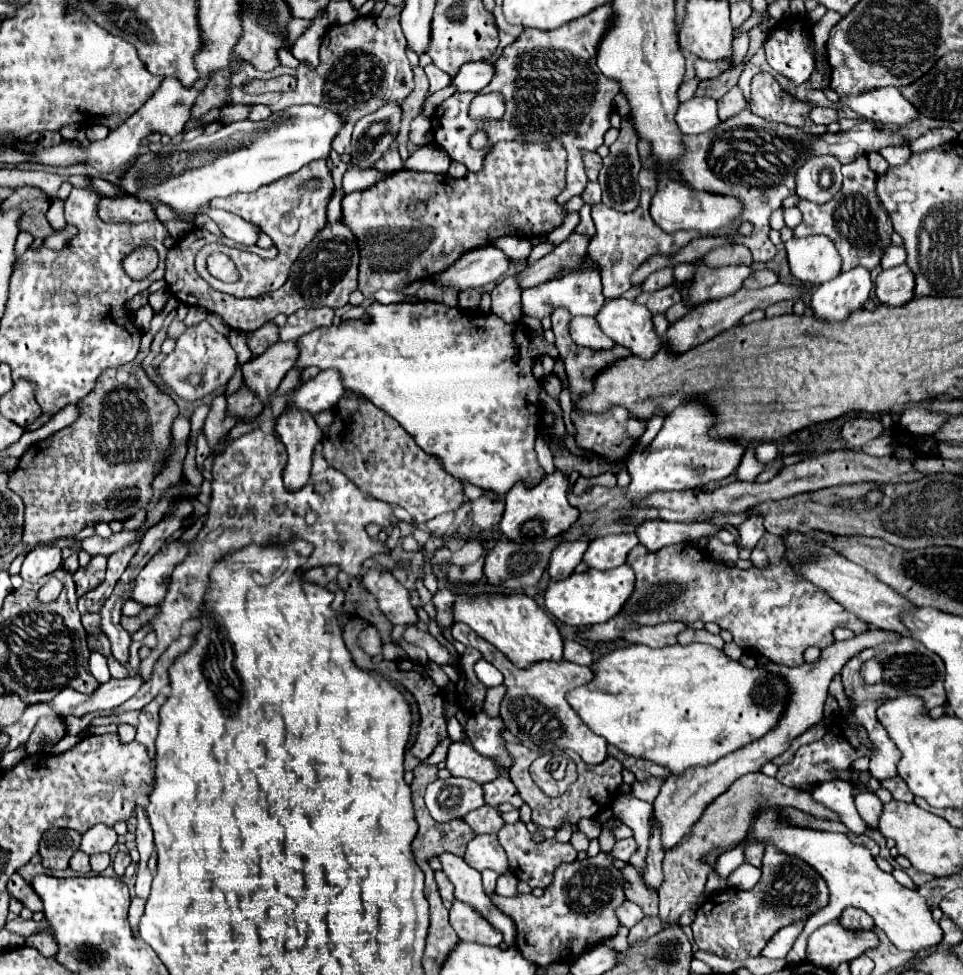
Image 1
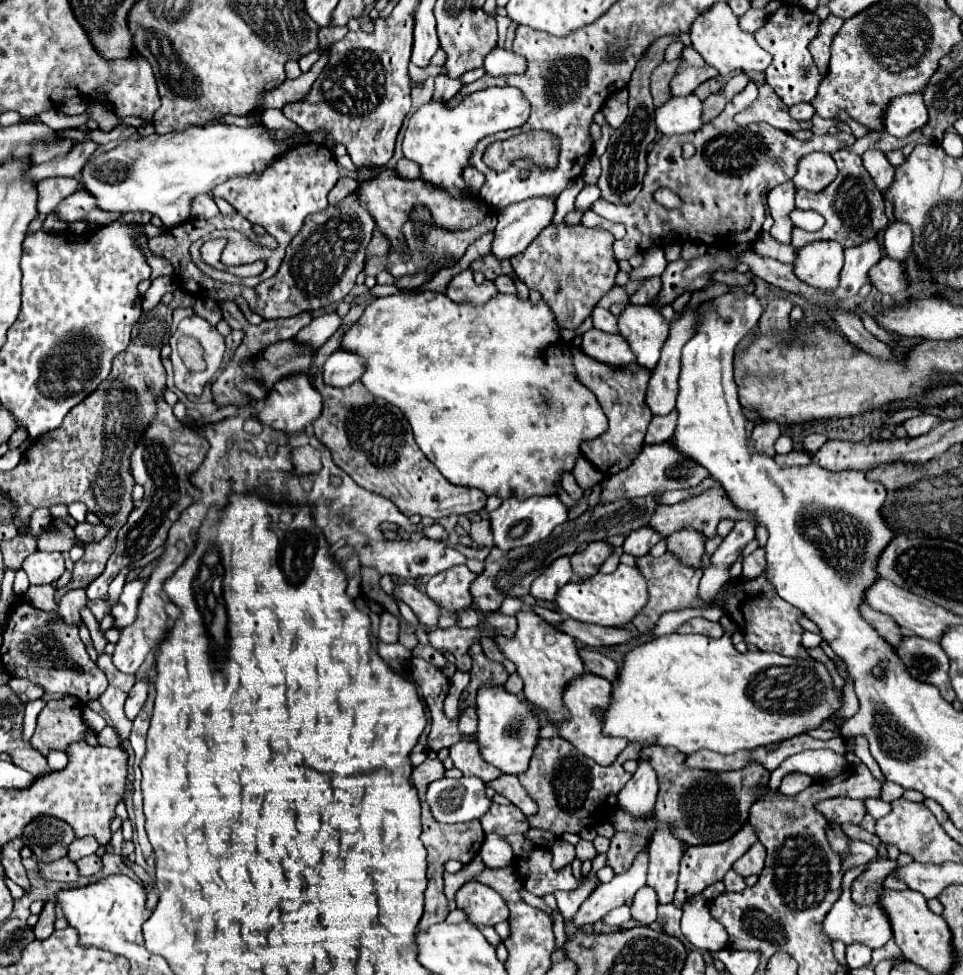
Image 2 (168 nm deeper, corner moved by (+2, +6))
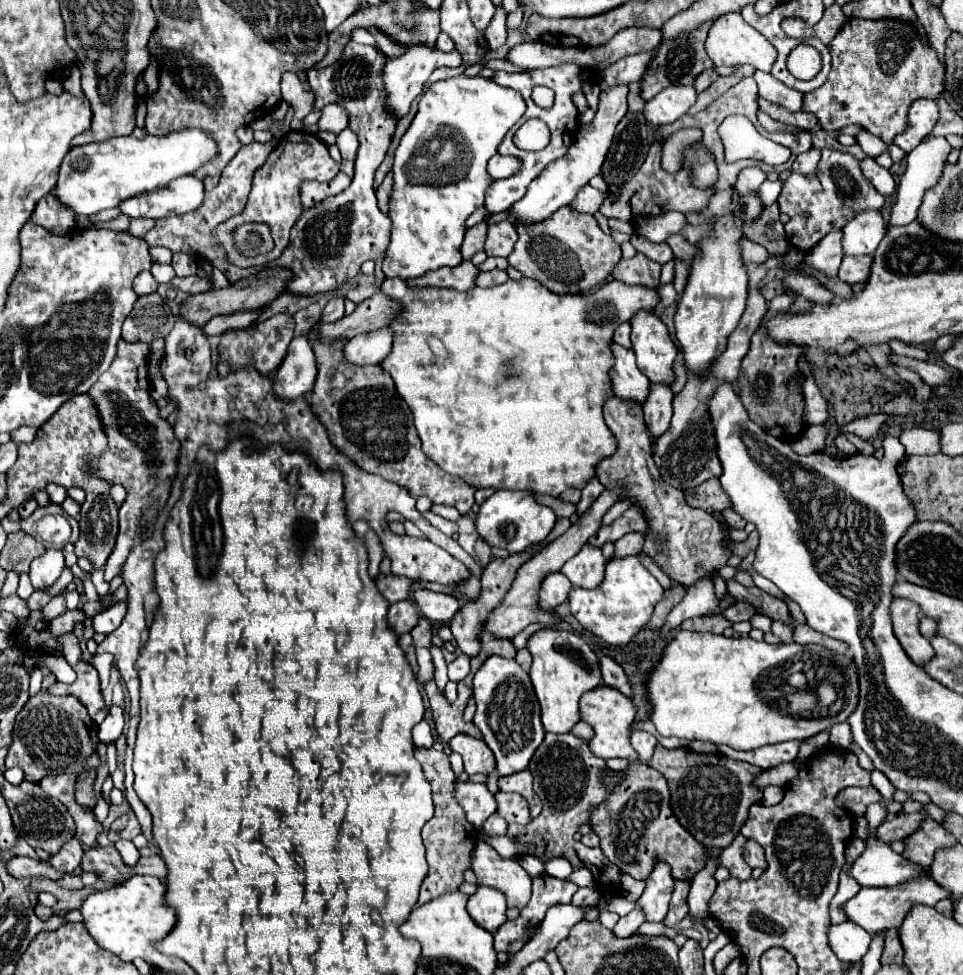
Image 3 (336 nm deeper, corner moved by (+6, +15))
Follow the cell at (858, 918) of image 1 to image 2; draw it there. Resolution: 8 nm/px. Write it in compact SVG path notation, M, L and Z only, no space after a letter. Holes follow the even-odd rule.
M872 858L872 862L866 866L866 870L854 880L852 884L852 900L856 904L872 904L876 902L878 890L884 882L884 878L894 870L896 862L890 858Z

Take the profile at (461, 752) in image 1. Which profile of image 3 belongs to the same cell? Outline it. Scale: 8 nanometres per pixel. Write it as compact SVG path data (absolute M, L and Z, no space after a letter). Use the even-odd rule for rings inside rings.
M456 735L450 741L450 749L460 753L464 759L464 771L468 775L484 773L490 775L496 771L496 761L490 749L484 745L482 739L474 739L470 735Z

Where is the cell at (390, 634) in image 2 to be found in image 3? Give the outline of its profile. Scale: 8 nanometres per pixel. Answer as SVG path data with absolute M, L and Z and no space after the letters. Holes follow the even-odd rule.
M404 599L404 601L392 603L388 607L388 617L386 619L388 619L390 629L396 635L402 635L402 633L408 633L416 625L416 621L420 619L420 613L410 599Z

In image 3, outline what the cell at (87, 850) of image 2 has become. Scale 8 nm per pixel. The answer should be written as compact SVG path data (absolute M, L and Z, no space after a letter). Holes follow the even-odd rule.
M72 837L70 841L66 841L62 845L62 849L50 857L50 863L54 869L62 871L62 873L72 873L78 865L80 865L80 859L82 859L82 843Z

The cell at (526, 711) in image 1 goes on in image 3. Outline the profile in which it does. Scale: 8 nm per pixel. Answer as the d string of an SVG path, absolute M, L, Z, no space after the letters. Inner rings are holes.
M600 685L592 691L586 691L580 697L580 717L594 729L594 737L588 741L588 747L596 757L602 759L624 757L628 761L636 761L636 753L634 749L630 749L630 723L634 721L634 715L636 715L634 703L618 689Z

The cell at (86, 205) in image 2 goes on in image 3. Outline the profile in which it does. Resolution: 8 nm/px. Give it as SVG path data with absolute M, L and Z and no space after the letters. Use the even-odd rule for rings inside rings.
M50 193L36 205L32 221L50 229L50 233L70 233L70 229L76 227L76 213L62 205L54 193Z

